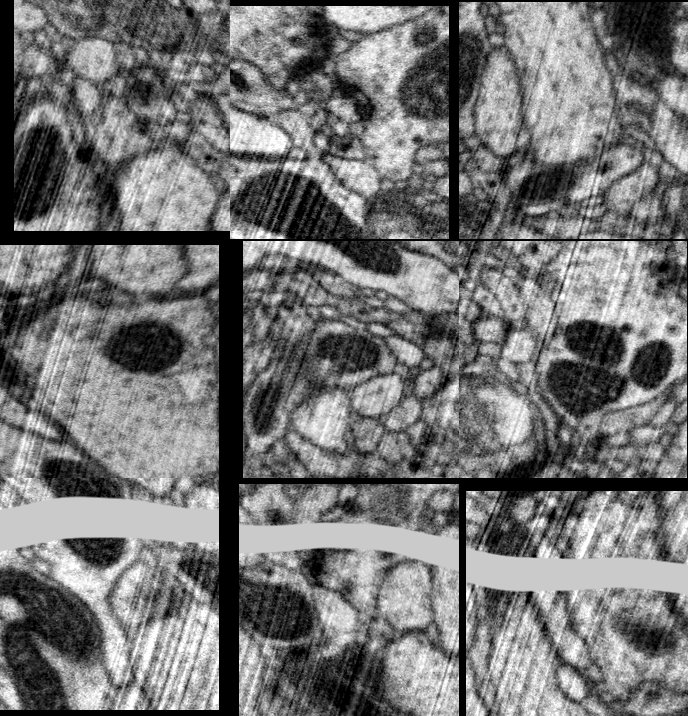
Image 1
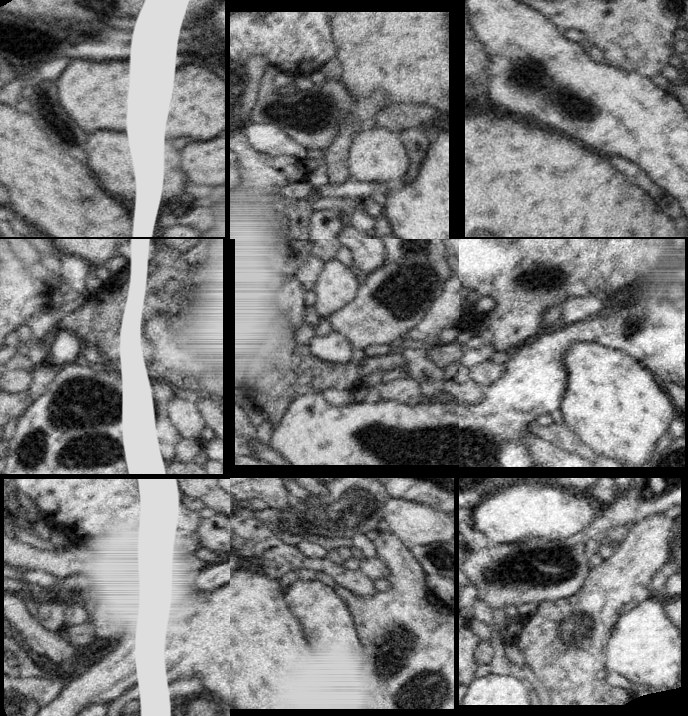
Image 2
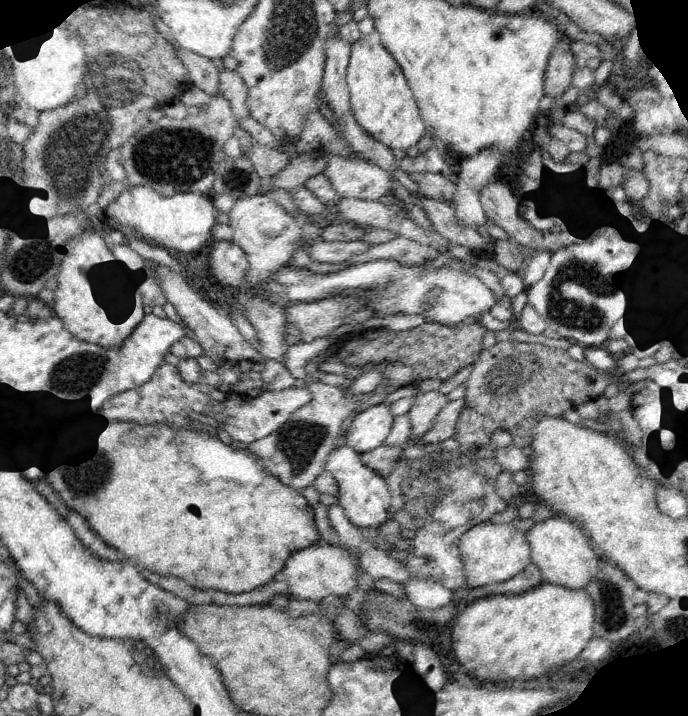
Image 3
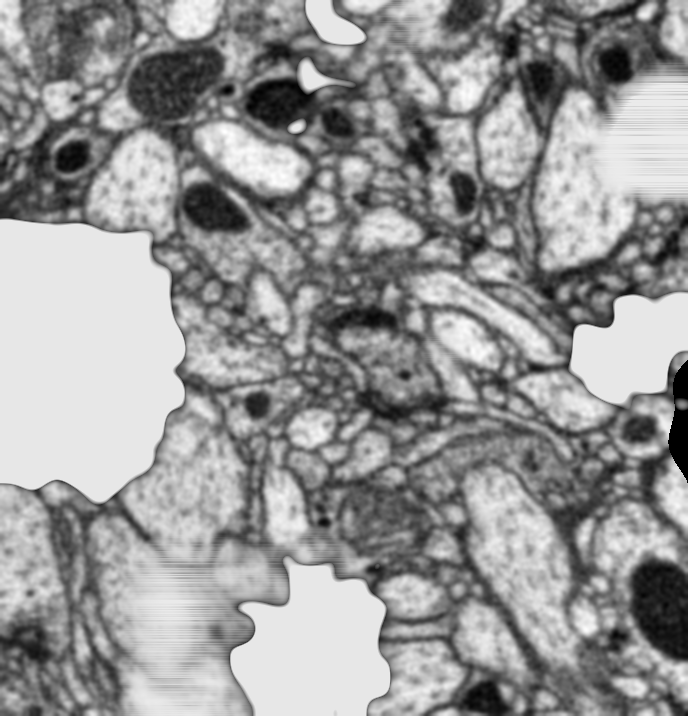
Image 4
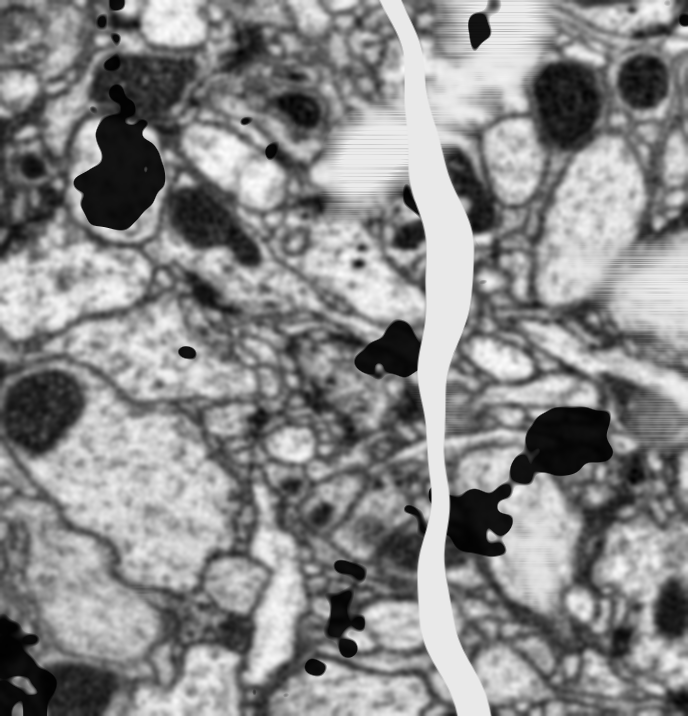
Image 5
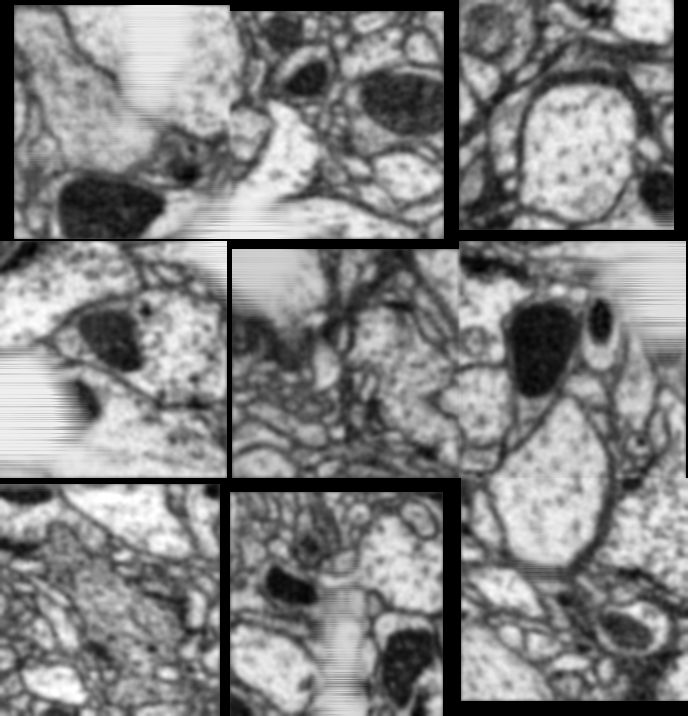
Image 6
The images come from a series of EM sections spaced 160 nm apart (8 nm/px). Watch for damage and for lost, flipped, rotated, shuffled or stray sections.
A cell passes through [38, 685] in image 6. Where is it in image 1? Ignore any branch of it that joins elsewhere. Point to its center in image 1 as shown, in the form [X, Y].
[373, 399]

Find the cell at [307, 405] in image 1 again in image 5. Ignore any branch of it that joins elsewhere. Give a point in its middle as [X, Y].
[273, 642]

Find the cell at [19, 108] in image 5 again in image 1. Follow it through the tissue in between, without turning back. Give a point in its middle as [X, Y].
[95, 60]

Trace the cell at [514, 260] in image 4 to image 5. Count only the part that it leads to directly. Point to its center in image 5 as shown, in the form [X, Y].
[486, 280]

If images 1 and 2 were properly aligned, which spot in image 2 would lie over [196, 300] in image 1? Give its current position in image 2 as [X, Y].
[512, 338]

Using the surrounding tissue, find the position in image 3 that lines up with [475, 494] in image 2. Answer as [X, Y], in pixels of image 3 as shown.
[199, 237]

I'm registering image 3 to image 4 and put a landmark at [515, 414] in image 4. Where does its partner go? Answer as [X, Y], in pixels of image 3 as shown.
[534, 342]

